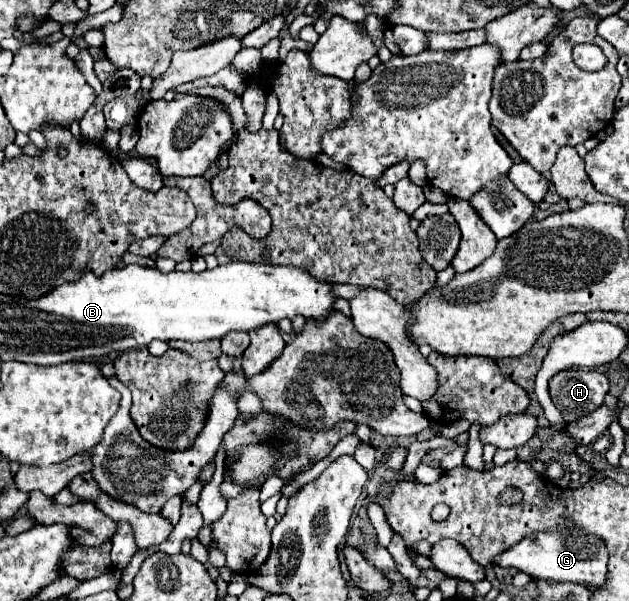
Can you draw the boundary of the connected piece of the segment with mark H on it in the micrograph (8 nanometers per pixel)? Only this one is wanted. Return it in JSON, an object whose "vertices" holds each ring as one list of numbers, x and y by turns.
{"vertices":[[559,371,549,381,549,395,567,423,601,407,607,391,609,381,597,371]]}

